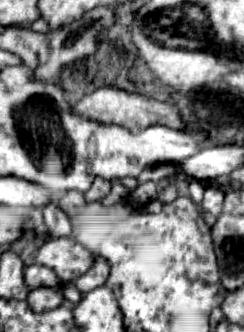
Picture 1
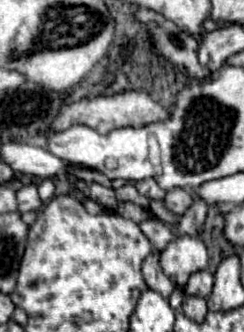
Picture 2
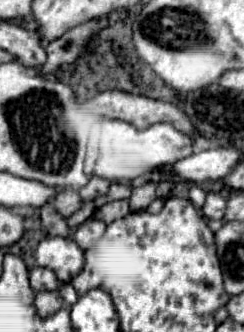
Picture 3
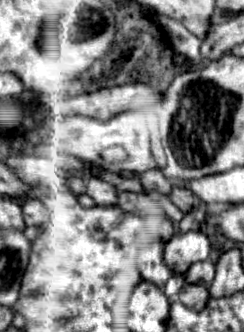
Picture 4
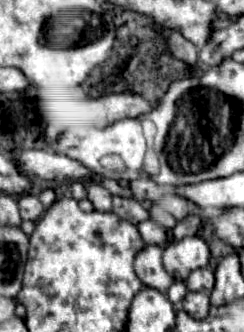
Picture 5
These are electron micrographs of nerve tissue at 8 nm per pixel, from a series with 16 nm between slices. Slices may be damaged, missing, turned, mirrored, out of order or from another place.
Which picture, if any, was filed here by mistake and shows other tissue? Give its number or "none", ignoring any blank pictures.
none

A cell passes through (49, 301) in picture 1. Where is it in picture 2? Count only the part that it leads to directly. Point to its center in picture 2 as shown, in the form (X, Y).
(197, 309)

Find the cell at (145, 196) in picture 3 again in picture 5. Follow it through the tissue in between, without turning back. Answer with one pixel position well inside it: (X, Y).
(102, 199)

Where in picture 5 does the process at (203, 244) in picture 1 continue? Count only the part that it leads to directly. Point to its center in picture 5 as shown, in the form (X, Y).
(78, 288)

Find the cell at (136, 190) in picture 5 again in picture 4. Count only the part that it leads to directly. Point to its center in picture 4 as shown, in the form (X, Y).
(153, 180)

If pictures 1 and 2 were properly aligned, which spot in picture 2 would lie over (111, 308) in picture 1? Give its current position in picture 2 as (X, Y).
(141, 312)

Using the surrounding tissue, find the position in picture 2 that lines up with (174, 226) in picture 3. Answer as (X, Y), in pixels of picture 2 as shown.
(71, 224)

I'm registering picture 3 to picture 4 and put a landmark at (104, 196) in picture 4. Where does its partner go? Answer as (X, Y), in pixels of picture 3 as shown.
(140, 201)

